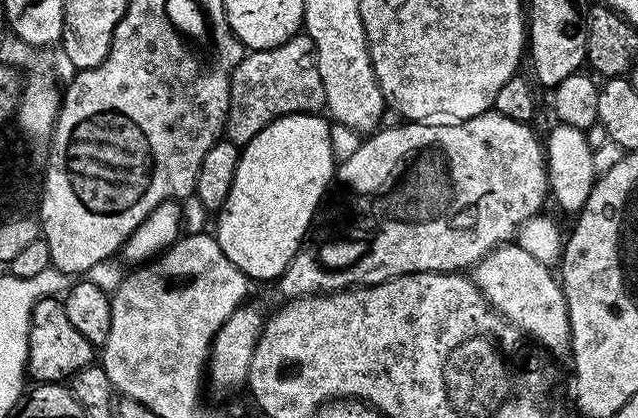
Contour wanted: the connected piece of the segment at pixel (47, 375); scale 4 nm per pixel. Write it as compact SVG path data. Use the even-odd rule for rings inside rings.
M50 297L40 299L31 313L29 326L29 362L27 375L37 383L55 383L72 377L82 367L88 367L94 362L95 347L67 321L64 302L60 298Z

